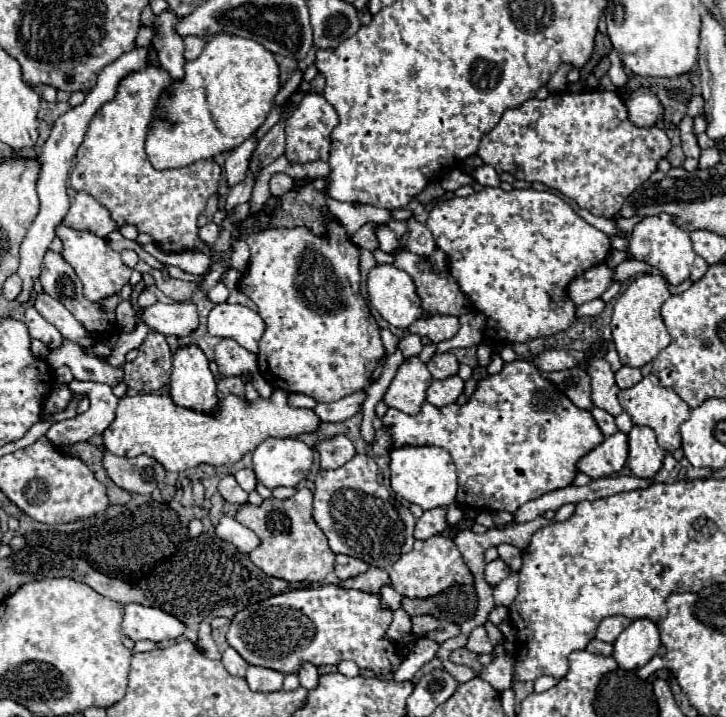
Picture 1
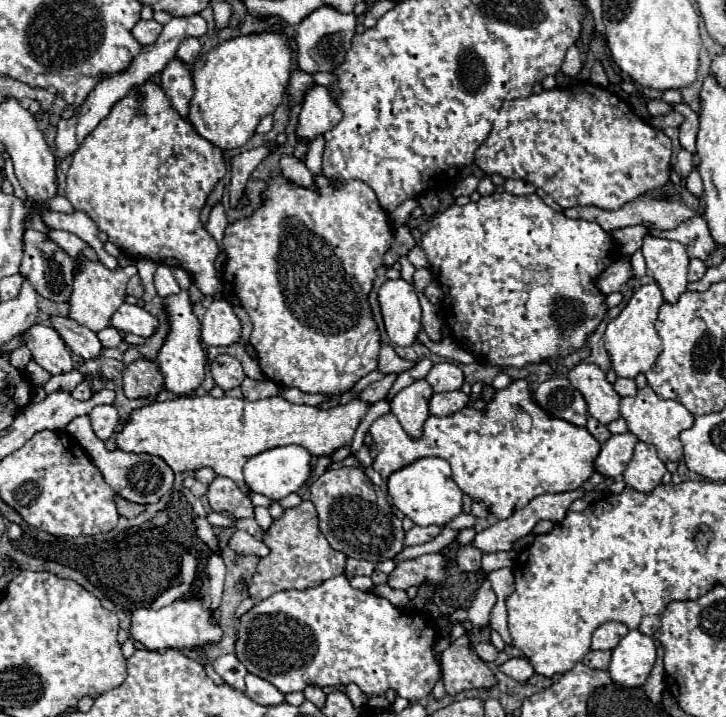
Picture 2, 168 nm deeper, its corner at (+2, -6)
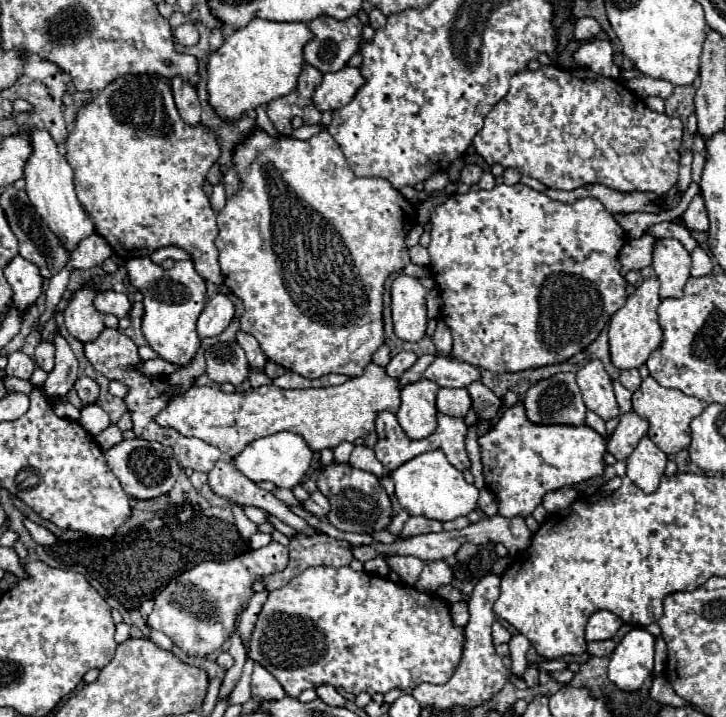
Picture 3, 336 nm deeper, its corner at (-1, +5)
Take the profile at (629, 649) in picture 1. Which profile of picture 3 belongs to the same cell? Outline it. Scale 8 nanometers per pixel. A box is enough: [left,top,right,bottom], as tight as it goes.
[609,627,655,691]

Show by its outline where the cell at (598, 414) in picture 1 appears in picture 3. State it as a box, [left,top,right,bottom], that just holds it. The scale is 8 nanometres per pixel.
[585,411,607,437]

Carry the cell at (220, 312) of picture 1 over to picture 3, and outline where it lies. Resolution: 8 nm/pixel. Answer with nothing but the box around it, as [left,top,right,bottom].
[197,293,235,339]

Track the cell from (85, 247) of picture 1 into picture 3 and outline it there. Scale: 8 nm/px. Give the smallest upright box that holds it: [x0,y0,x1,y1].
[63,287,105,345]

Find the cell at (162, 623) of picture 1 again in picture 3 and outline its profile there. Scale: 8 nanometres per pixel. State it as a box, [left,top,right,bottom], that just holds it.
[149,541,289,657]

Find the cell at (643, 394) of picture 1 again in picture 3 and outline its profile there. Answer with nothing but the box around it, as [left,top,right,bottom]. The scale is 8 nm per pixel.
[633,377,705,455]

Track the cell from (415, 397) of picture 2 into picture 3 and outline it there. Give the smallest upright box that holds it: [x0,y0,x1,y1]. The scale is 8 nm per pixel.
[397,379,439,439]

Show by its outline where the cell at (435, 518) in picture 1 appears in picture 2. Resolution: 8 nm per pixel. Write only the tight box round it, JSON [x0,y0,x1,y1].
[404,526,440,546]

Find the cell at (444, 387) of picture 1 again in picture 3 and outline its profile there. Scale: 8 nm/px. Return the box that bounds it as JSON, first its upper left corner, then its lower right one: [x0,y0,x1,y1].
[437,389,471,417]

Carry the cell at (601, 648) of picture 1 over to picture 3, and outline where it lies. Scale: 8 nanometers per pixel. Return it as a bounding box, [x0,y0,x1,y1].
[587,639,615,657]

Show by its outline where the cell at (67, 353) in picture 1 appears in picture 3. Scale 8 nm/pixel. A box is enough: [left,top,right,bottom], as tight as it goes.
[75,377,99,407]

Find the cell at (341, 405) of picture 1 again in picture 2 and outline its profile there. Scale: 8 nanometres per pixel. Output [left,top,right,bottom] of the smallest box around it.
[358,374,396,404]

